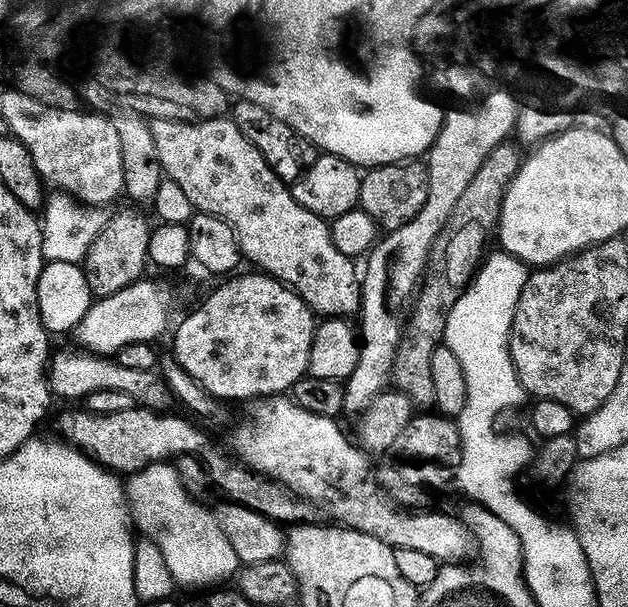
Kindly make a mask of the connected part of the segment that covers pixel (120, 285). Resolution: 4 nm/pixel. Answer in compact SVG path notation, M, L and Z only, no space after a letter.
M132 206L127 207L105 219L94 242L90 242L88 255L82 261L86 282L92 287L93 293L97 297L109 296L130 286L135 280L139 280L145 275L144 267L149 267L148 234L150 223L148 224L147 218L140 213L143 211Z

